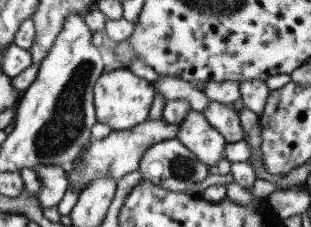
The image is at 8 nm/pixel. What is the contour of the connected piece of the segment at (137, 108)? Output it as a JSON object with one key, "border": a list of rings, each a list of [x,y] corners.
{"border":[[[114,69],[100,74],[93,88],[93,105],[98,122],[108,124],[112,131],[128,130],[149,118],[154,102],[156,84],[138,77],[130,69]]]}

